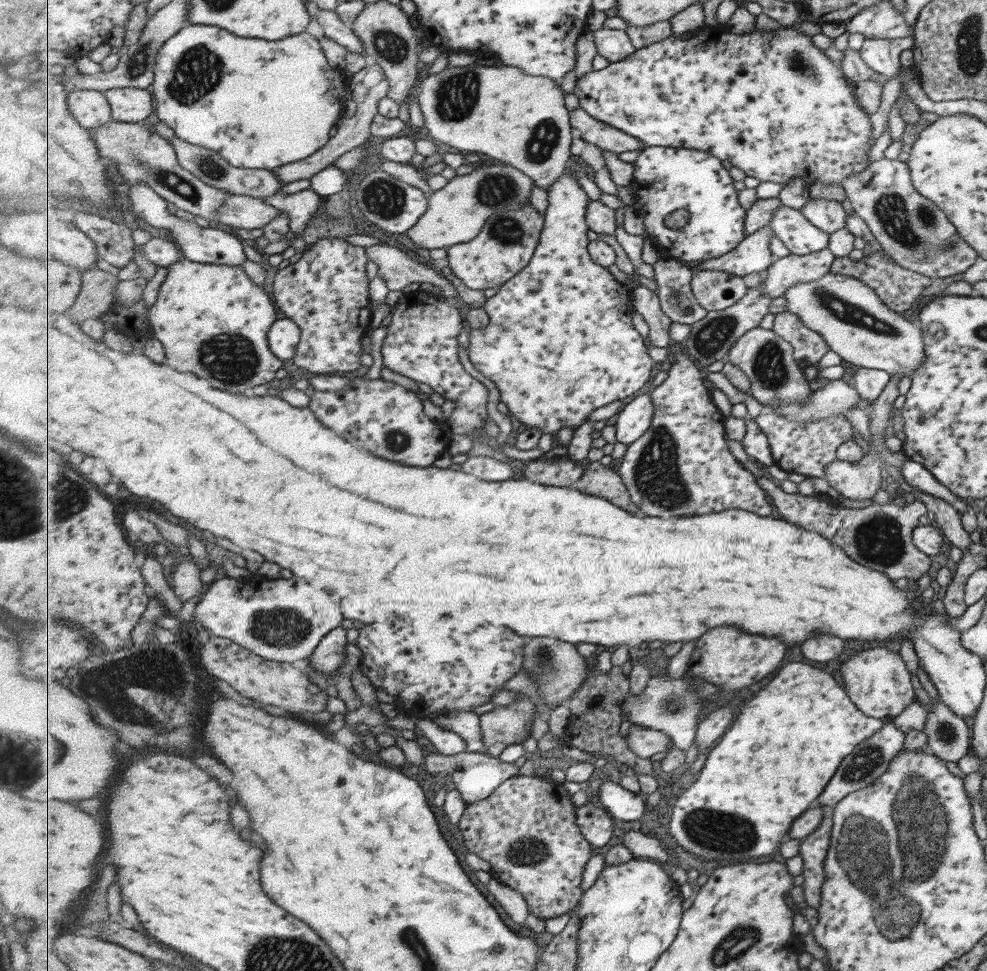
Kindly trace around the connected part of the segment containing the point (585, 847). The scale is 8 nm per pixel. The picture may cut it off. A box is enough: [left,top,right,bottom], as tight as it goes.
[458,774,591,920]

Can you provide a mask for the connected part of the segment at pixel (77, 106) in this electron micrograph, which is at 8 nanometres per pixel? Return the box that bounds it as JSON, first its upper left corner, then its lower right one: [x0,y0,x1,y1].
[68,89,113,128]

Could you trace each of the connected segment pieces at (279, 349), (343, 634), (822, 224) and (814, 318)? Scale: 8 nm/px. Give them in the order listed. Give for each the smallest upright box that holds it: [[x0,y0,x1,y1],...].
[[269,317,302,360],[310,627,347,676],[801,199,846,235],[787,271,925,378]]

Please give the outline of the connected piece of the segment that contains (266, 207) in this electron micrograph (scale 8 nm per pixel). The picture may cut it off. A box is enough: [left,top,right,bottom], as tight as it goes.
[217,194,279,228]

